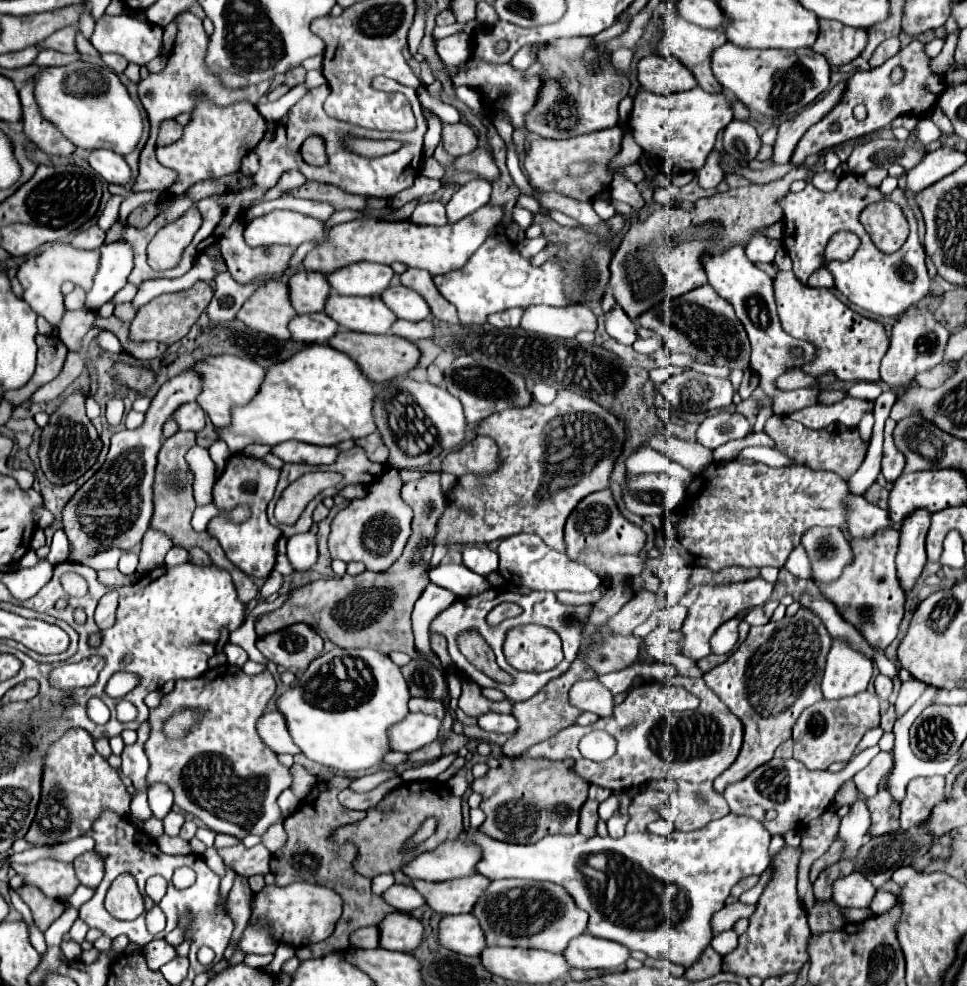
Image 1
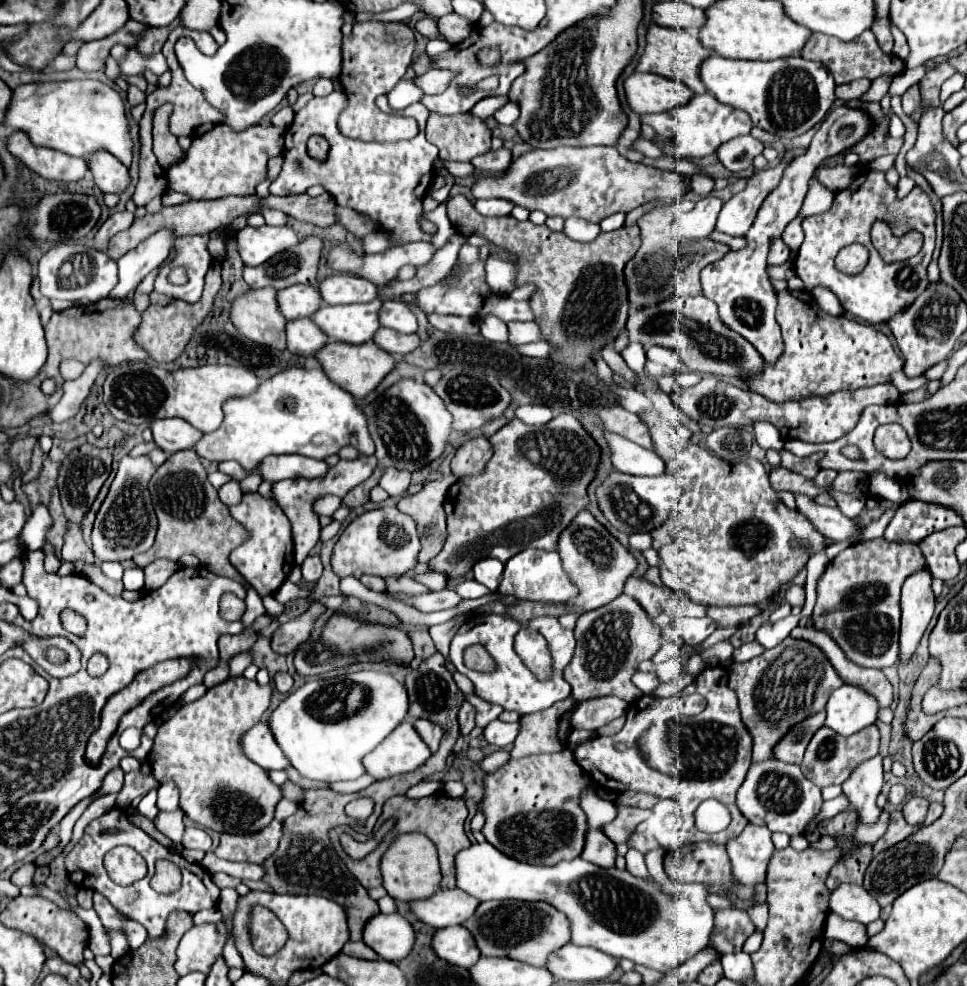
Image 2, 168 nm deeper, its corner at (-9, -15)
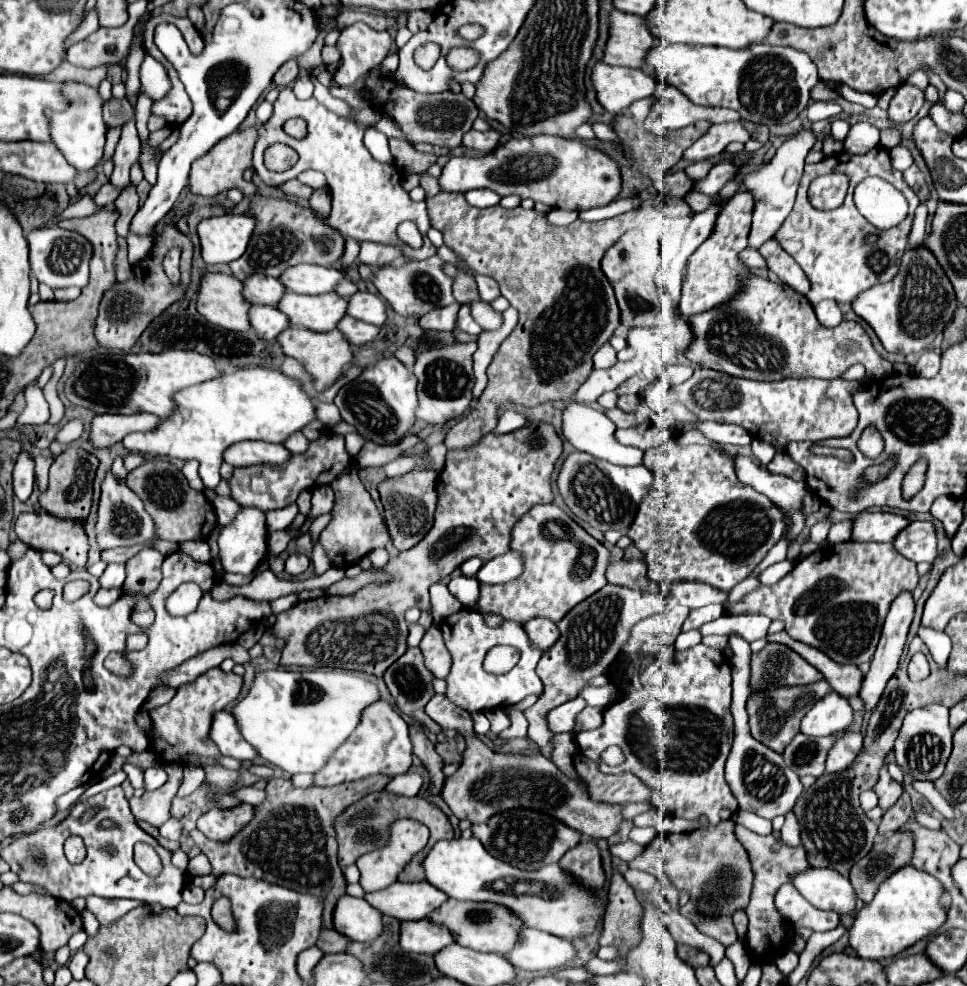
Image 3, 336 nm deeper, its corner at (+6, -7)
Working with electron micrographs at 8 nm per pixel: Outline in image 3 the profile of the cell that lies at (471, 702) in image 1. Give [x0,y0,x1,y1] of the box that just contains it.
[420,625,450,677]

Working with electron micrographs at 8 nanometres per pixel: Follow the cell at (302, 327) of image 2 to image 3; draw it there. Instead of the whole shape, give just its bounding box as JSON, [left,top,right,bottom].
[248,305,290,343]

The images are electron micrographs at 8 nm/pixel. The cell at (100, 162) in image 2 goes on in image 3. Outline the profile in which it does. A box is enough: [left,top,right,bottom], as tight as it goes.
[48,81,106,171]

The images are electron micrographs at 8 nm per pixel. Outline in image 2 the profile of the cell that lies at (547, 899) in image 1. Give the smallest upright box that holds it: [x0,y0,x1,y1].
[465,901,571,967]

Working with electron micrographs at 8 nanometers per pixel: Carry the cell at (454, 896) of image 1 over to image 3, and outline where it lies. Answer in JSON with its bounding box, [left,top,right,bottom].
[364,881,448,921]

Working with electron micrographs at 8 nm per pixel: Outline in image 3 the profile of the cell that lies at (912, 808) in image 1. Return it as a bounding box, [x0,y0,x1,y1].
[874,767,902,811]

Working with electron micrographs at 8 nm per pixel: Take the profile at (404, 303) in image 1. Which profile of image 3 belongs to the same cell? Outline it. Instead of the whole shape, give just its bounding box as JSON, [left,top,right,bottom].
[348,291,386,327]

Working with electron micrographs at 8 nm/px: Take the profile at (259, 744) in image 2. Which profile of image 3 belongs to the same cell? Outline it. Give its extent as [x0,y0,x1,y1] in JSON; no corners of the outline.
[210,711,256,761]

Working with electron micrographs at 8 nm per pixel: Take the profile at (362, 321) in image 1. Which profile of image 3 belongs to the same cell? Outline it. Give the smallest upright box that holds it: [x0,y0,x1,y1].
[278,291,348,331]

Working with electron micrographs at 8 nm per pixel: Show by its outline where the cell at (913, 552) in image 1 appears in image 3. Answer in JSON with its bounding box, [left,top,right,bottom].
[858,593,914,711]

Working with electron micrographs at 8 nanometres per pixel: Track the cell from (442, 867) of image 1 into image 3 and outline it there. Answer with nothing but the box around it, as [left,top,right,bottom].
[356,819,428,891]

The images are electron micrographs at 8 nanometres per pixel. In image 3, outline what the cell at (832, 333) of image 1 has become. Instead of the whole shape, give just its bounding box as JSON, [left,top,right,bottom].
[684,273,892,381]

